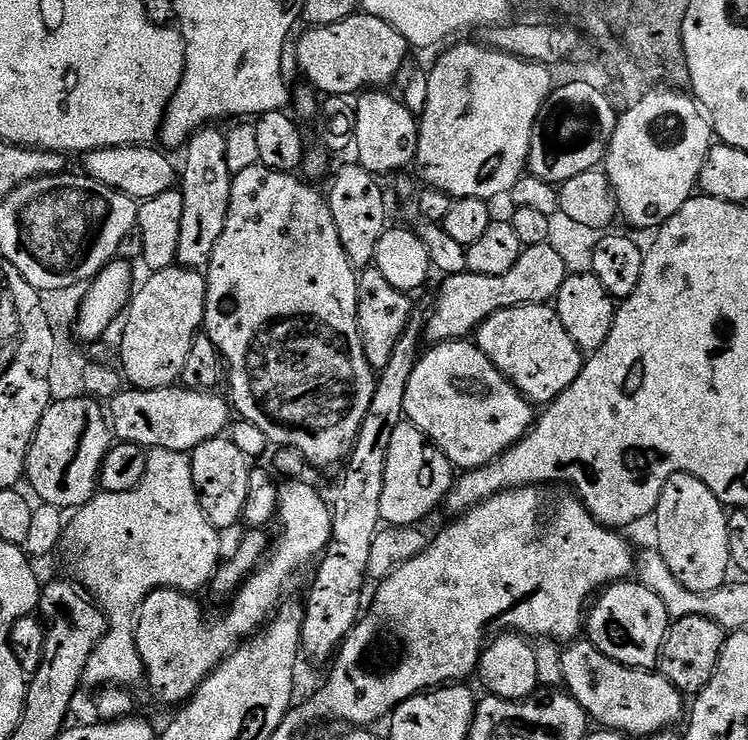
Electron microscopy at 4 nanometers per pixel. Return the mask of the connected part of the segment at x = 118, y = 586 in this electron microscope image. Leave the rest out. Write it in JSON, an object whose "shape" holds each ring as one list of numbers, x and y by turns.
{"shape":[[154,448,148,452,148,461,146,462,146,474,142,474,142,478,138,482,138,486,129,492,105,492,93,496,89,504,75,509,76,516,67,521,64,529,64,538,62,541,62,552,72,556,72,572,75,583,81,589,90,593,91,599,95,601,104,617,108,619,108,630,103,638,98,642,98,646,94,650,94,654,90,654,90,662,86,662,86,670,84,671,84,684,87,687,96,688,95,690,103,690,109,686,132,686,128,684,136,684,145,679,146,673,144,663,138,654,138,646,136,645,136,617,140,615,140,607,144,599,154,590,159,588,173,588,179,592,187,592,196,594,199,588,207,589,211,585,212,577,216,575,216,569,222,563,222,555,220,556,220,536,221,533,206,518,206,514,200,505,198,498,198,490,194,486,194,474,192,473,192,457,186,452,175,452,174,450,162,450]]}

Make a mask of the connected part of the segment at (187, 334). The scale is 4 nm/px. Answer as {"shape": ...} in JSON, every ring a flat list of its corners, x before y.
{"shape":[[173,266,152,272,149,277,141,288,139,285,135,289,122,320,124,333,120,336,122,376,136,390,171,388,179,381,201,331,206,306,208,282,203,271]]}

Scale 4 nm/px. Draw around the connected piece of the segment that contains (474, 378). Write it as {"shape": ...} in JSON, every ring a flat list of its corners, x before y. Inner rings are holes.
{"shape":[[450,340,446,344,429,347,421,355,420,361,414,366,414,374,410,374,410,382,406,386,406,402,404,403,405,417,407,417,413,426,422,429,425,436,436,445,436,448,442,450,444,457,460,470,481,468,482,466,491,464,493,460,499,458,509,448,514,447,527,432,532,431,534,427,534,412,532,416,532,411,534,411,533,405,488,361,486,354,482,354,482,350,477,348,475,343,465,342,464,340]]}

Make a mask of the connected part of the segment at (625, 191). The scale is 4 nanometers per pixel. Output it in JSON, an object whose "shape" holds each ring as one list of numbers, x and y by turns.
{"shape":[[665,86,658,91,661,92,645,91,633,108,619,113,602,165,616,194,616,206,622,220,636,228,651,230,659,229,660,225,678,214,678,210,682,210,687,200,692,199,700,182,702,166,714,143,714,133,707,115,702,114,699,103,687,91]]}

